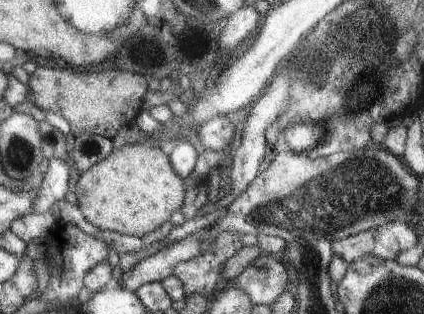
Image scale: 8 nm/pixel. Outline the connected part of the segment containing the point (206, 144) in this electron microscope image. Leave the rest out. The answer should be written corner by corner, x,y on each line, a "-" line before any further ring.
226,115
216,116
195,130
196,140
205,151
221,151
231,146
234,126
228,120

